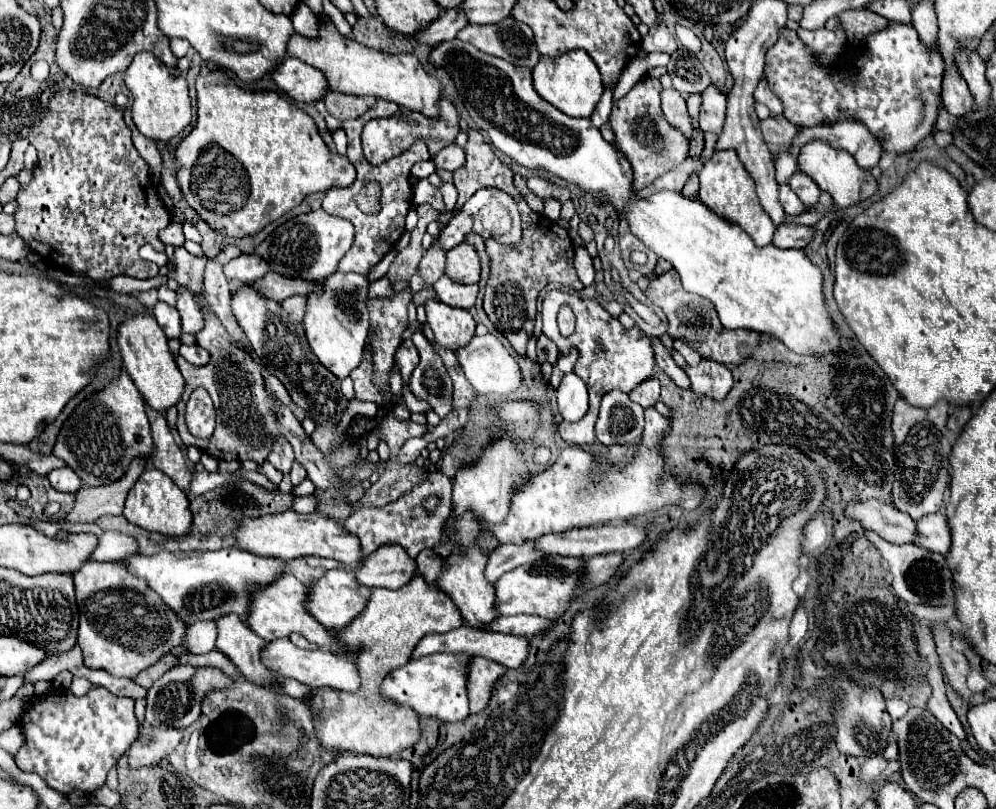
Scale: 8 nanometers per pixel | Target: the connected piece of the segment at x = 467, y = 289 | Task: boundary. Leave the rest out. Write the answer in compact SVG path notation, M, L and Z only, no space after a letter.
M442 275L434 283L434 291L438 293L438 297L440 297L442 303L446 303L450 307L458 307L458 309L470 309L470 307L474 307L476 297L478 297L478 285L454 283L446 275Z

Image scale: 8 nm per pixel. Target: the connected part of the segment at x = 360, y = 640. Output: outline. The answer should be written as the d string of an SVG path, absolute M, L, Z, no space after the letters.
M414 575L414 579L396 589L374 589L366 609L354 623L350 623L344 631L340 631L340 639L350 647L360 651L348 653L348 657L358 665L362 685L356 693L338 693L332 689L318 689L308 699L314 719L316 731L322 741L322 747L336 749L342 753L366 753L374 757L400 757L400 753L412 747L420 739L420 717L410 707L398 707L388 699L382 699L380 685L382 679L406 665L418 641L430 633L446 633L464 623L458 607L442 595L436 587L430 587L422 575Z

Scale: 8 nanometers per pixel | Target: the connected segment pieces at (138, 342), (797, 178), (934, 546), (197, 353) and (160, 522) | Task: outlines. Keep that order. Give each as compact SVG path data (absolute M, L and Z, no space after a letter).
M134 315L132 319L126 319L118 331L118 345L122 351L124 367L146 403L158 413L166 413L170 407L174 407L182 397L184 379L168 349L168 339L166 335L162 335L162 329L158 327L156 319L148 315Z
M798 173L798 175L792 175L790 183L792 191L802 199L802 203L810 209L810 207L816 207L818 201L820 201L820 191L818 191L818 185L806 175L806 173Z
M934 513L918 519L914 543L928 551L946 555L950 549L950 529L946 517L942 513Z
M182 345L180 347L180 355L188 361L188 363L194 363L194 365L204 365L206 361L210 361L210 353L198 345Z
M146 467L144 473L140 475L140 479L136 481L136 485L130 489L126 507L124 507L124 515L130 523L136 523L154 533L164 533L164 535L190 533L192 511L190 511L188 495L170 477L162 475L162 471L158 471L156 467Z

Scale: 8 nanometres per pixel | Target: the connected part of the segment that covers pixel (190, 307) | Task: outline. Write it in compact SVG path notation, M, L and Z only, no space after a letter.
M178 287L178 311L182 317L182 329L184 333L198 333L202 329L202 307L198 307L198 301L194 299L194 295L190 295L188 287Z

